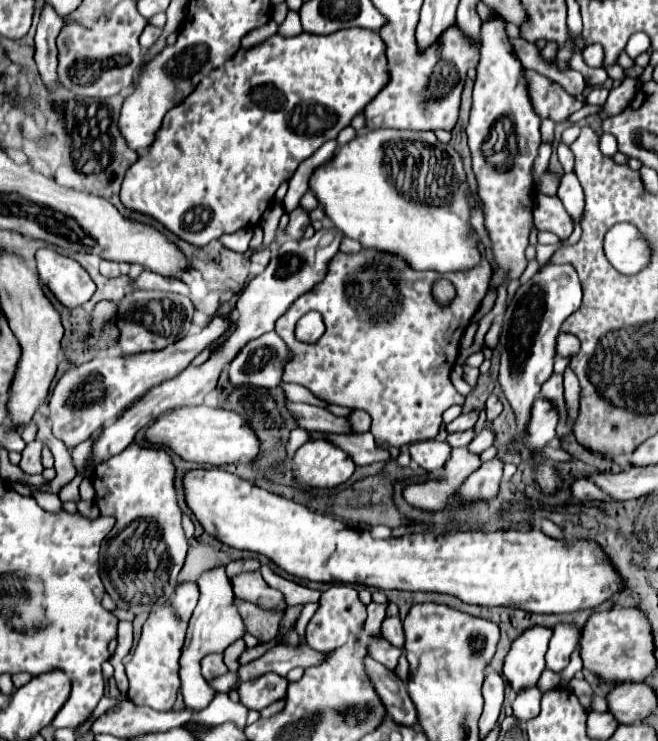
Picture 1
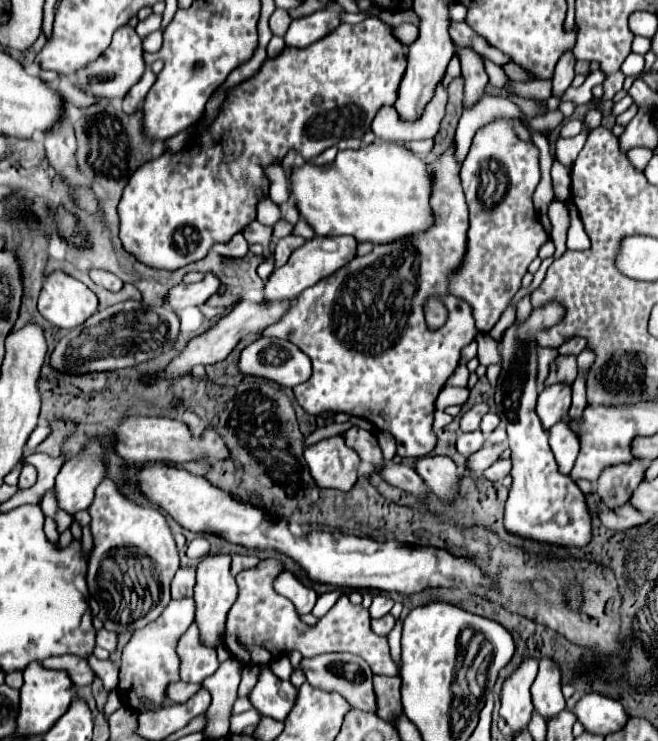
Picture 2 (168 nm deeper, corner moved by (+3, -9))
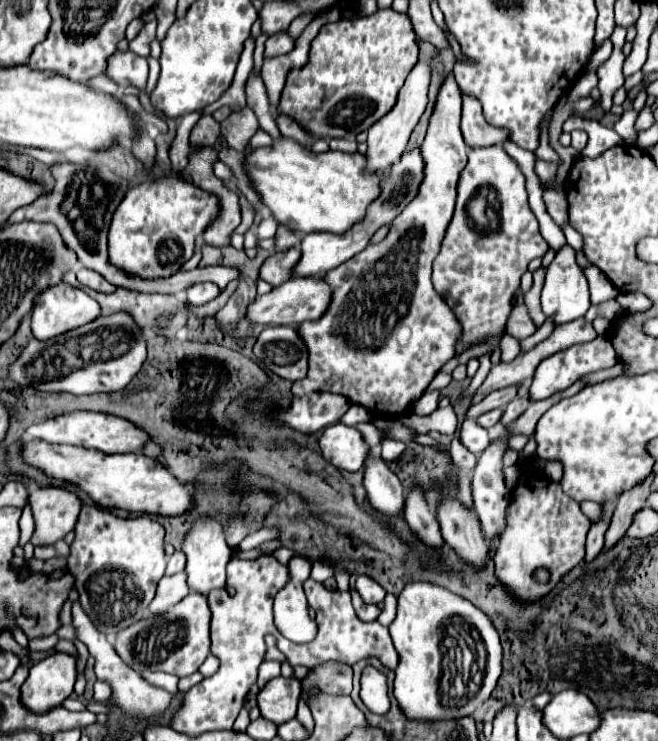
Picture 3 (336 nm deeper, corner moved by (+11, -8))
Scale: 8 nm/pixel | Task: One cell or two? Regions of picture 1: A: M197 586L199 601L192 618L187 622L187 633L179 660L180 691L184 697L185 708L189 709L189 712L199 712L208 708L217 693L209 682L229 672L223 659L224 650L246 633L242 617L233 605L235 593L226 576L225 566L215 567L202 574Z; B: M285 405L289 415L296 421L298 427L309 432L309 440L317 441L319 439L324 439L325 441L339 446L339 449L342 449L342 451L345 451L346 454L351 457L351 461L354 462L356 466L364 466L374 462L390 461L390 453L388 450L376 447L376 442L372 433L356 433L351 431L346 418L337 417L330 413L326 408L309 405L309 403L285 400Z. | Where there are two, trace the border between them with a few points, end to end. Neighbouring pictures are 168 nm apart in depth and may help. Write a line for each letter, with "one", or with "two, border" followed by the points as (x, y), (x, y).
A: two, border (222, 654), (220, 652), (209, 653), (200, 662), (200, 672), (209, 681)
B: two, border (308, 431), (330, 432), (351, 431)

